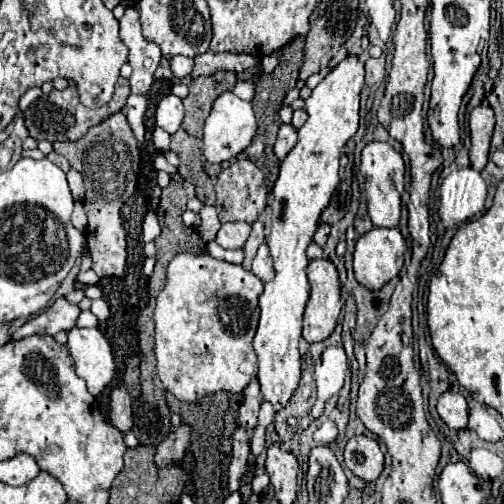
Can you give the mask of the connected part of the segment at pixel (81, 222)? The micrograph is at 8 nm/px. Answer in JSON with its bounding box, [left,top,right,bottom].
[71,202,87,230]

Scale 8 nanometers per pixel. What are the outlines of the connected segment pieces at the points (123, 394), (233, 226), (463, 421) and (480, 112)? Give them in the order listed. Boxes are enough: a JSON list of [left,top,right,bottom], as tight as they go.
[[109,386,133,434],[215,222,251,250],[437,392,467,430],[469,104,495,170]]

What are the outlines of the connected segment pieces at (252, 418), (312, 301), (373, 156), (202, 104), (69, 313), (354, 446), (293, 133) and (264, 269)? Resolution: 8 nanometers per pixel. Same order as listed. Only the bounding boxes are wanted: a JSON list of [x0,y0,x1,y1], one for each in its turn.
[[239,382,261,432],[303,258,341,344],[359,142,405,228],[183,72,237,138],[11,298,81,340],[345,436,383,482],[275,124,297,160],[251,244,273,282]]

